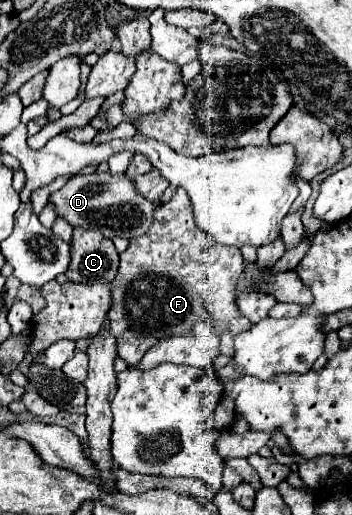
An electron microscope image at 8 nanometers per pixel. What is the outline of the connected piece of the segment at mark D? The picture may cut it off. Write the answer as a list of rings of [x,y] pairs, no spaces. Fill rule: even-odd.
[[[91,173],[91,175],[75,175],[71,177],[59,191],[55,191],[49,201],[55,207],[57,217],[65,219],[71,227],[87,227],[101,231],[105,237],[139,237],[151,227],[153,211],[157,203],[145,201],[135,189],[133,181],[125,175],[109,175],[109,173]]]

